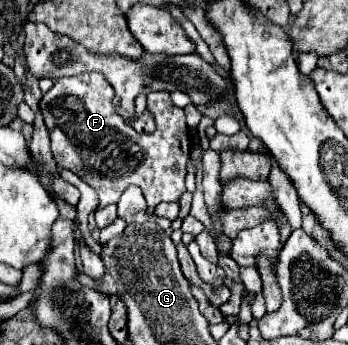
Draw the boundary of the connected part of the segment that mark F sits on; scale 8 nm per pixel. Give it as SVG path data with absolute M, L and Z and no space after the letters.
M99 73L61 77L43 95L39 107L51 135L51 153L61 169L69 169L91 185L101 205L117 203L129 185L141 187L149 207L161 201L179 201L185 189L191 151L183 109L175 107L167 91L149 93L147 109L155 115L157 131L137 135L113 107L113 87Z

